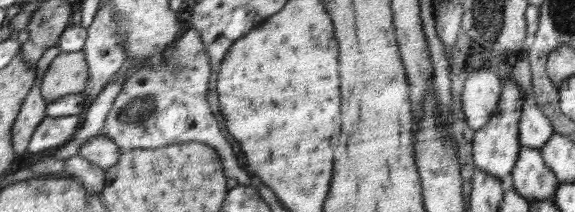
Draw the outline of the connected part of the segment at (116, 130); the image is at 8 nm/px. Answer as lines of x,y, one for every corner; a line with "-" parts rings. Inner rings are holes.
188,24
182,38
173,44
173,50
169,50
169,59
147,65
128,79
103,132
126,153
138,148
155,149
191,141
211,144
219,148
219,156
223,156
223,164
227,164
227,176
237,178
239,184
249,184
249,174
239,168
231,144
223,138
209,110
209,57
201,35

